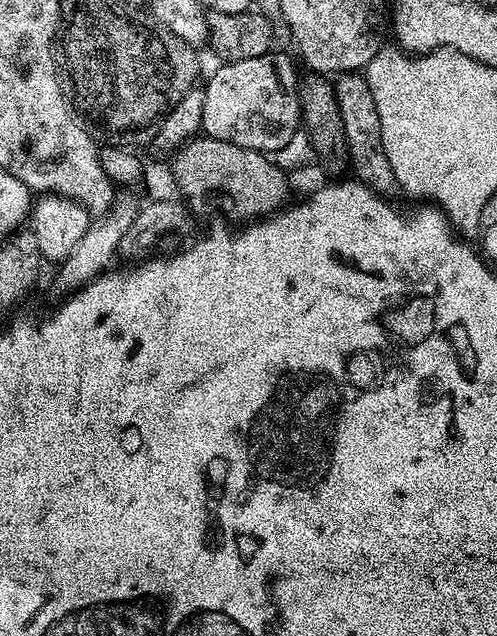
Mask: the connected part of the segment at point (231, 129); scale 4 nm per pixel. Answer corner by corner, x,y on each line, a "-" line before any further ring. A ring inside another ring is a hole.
284,52
254,56
254,60
224,62
202,86
202,130
214,140
238,144
272,156
298,133
302,126
296,66

